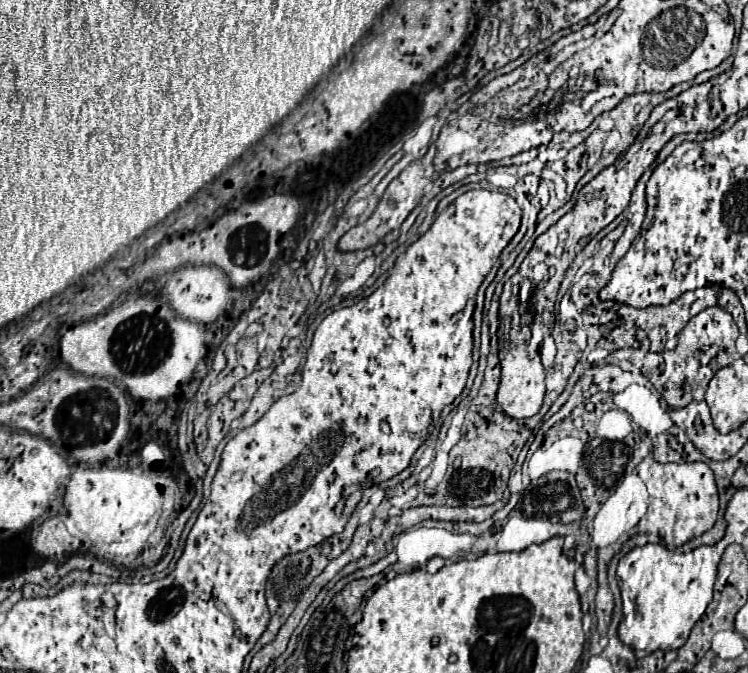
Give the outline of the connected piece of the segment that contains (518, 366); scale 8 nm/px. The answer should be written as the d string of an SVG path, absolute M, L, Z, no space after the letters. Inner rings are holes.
M511 331L513 335L501 335L499 347L499 361L501 361L501 383L497 391L497 403L501 409L513 419L533 417L543 403L545 397L545 369L539 355L537 339L527 339L527 335L519 335L521 331ZM519 345L533 345L533 347L517 347Z

